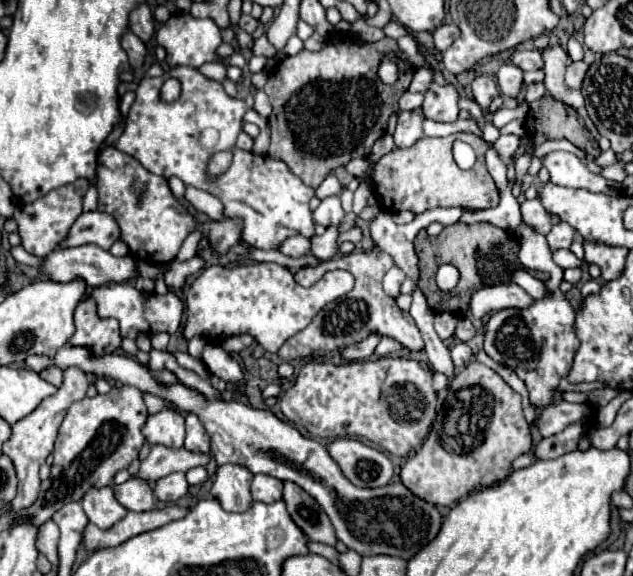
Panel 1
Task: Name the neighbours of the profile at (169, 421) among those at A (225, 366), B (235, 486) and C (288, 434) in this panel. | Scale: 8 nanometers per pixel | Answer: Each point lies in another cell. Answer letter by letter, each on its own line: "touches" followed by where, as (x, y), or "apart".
A: apart
B: apart
C: touches (178, 409)

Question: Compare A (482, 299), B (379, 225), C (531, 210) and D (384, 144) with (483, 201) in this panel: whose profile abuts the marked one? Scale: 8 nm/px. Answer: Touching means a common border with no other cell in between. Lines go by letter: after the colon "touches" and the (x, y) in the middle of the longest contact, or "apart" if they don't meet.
A: apart
B: touches (441, 207)
C: apart
D: touches (382, 156)

